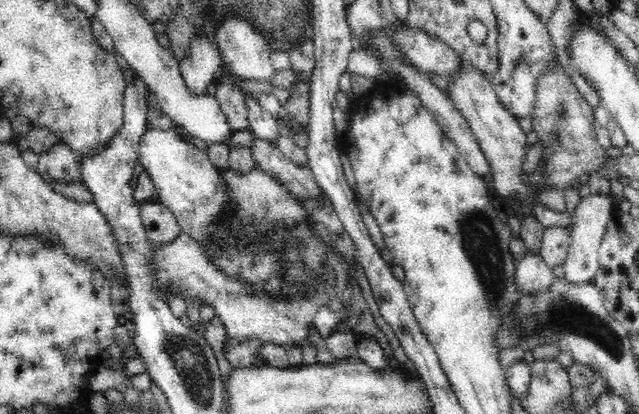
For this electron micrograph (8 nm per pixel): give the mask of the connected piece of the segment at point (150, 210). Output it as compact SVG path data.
M149 200L143 203L140 206L140 215L146 228L146 236L152 244L163 246L182 234L176 216L160 202Z

